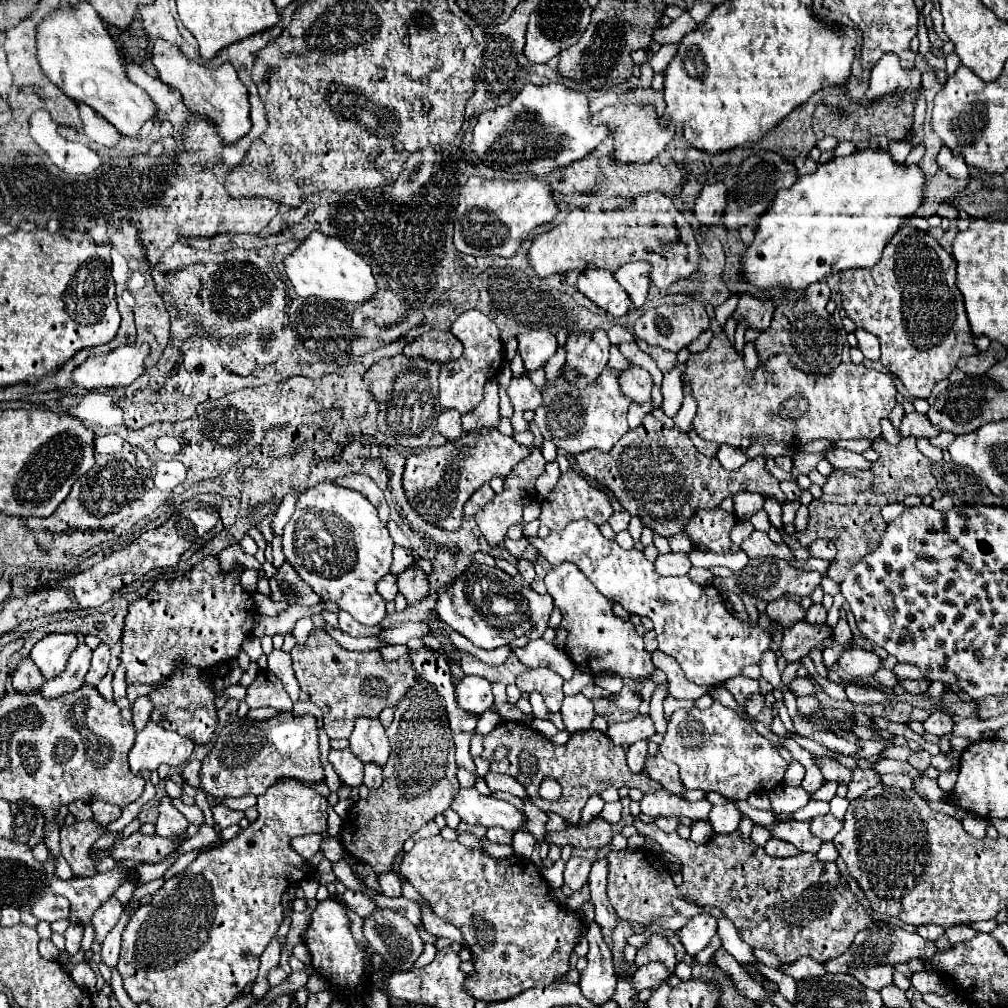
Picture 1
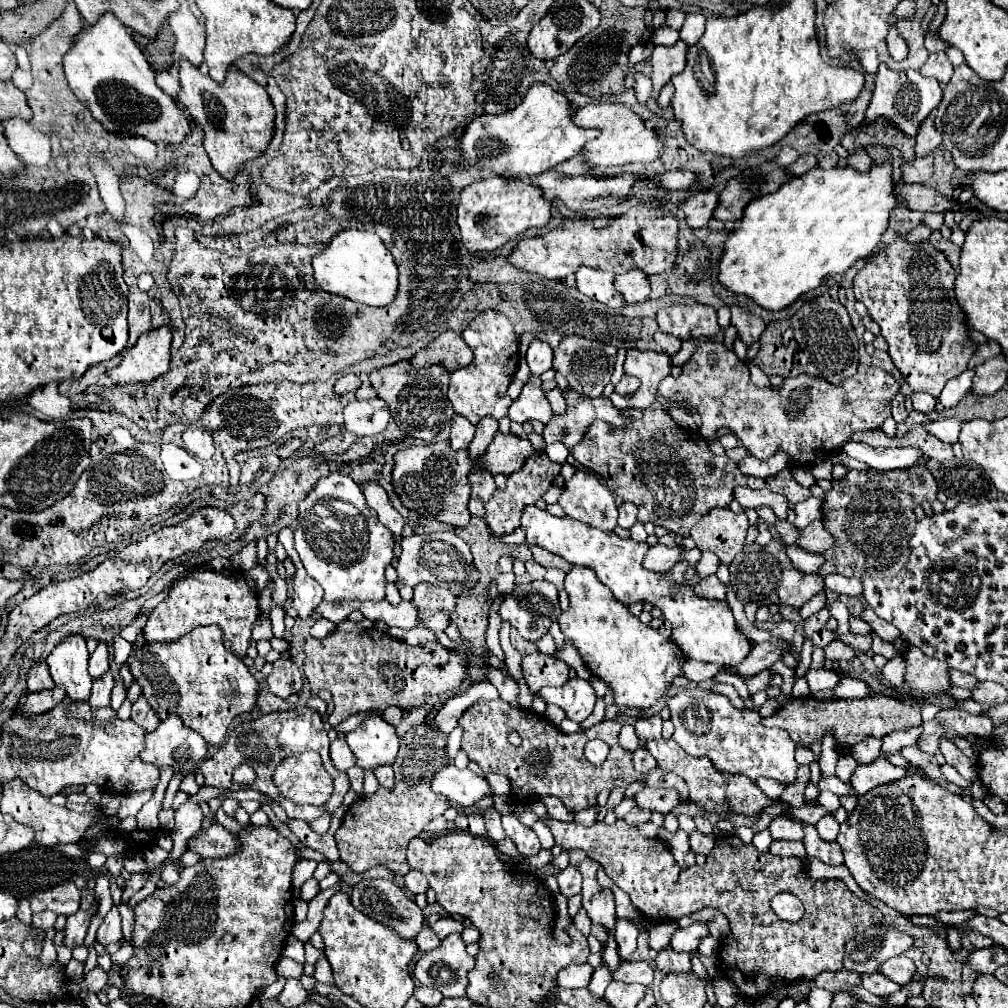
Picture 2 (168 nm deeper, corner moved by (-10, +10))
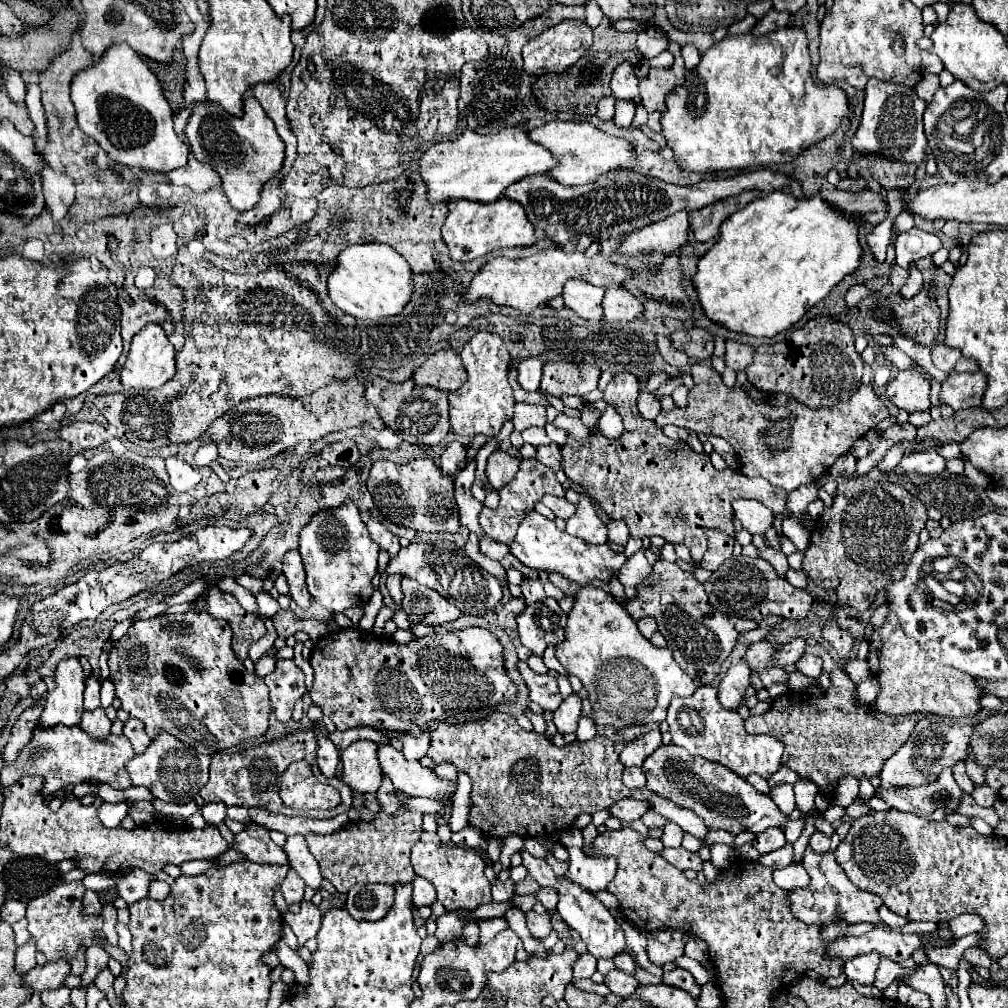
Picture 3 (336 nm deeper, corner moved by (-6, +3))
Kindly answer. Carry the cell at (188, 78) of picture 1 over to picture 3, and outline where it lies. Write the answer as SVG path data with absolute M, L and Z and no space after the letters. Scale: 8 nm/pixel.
M254 96L244 100L244 114L232 116L210 100L198 102L192 108L184 134L196 160L212 164L222 178L222 190L236 210L250 210L258 204L260 188L274 176L284 162L284 142L280 140L274 122L266 116Z

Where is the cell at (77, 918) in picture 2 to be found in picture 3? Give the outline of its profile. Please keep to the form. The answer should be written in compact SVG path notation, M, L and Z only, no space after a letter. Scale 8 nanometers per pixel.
M62 954L54 962L46 962L44 966L36 966L26 974L26 986L34 992L42 992L46 988L58 988L64 978L70 974L70 960Z

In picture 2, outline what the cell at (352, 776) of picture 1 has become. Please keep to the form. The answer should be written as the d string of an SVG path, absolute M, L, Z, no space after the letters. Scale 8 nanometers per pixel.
M334 739L330 743L330 759L338 771L348 771L350 767L356 765L356 759L348 749L348 743L342 739Z

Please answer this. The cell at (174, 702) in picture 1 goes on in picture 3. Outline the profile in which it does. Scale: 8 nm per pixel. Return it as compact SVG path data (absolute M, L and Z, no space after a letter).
M184 612L132 622L108 658L116 698L122 702L122 708L130 718L138 718L146 724L150 738L156 738L164 730L184 744L198 748L200 754L216 754L240 744L246 738L262 736L268 730L268 686L262 678L248 672L240 660L236 660L230 650L230 640L232 630L228 624L224 624L224 620L210 618L208 614Z

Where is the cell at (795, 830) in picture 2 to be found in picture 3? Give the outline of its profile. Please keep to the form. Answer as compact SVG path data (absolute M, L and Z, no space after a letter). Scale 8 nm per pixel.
M768 828L764 832L760 832L756 836L756 840L752 842L752 846L760 852L760 854L768 854L768 852L774 852L778 848L782 848L786 844L786 838L784 838L784 832L780 832L780 828Z

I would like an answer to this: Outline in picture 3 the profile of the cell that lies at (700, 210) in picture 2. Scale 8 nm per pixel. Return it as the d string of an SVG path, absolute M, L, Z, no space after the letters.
M676 212L656 224L648 224L632 234L628 234L620 246L622 254L636 254L636 252L654 252L650 266L656 268L664 254L678 250L688 242L688 222L690 212Z

